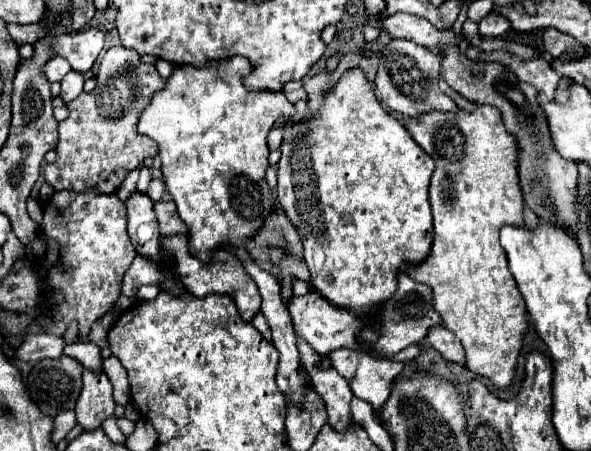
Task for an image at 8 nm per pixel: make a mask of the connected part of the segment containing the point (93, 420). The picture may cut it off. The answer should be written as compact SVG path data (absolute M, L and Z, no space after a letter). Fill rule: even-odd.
M84 370L82 382L82 394L78 396L74 412L82 430L92 432L100 428L106 418L114 416L116 402L112 398L112 384L104 372L90 374L90 370Z

